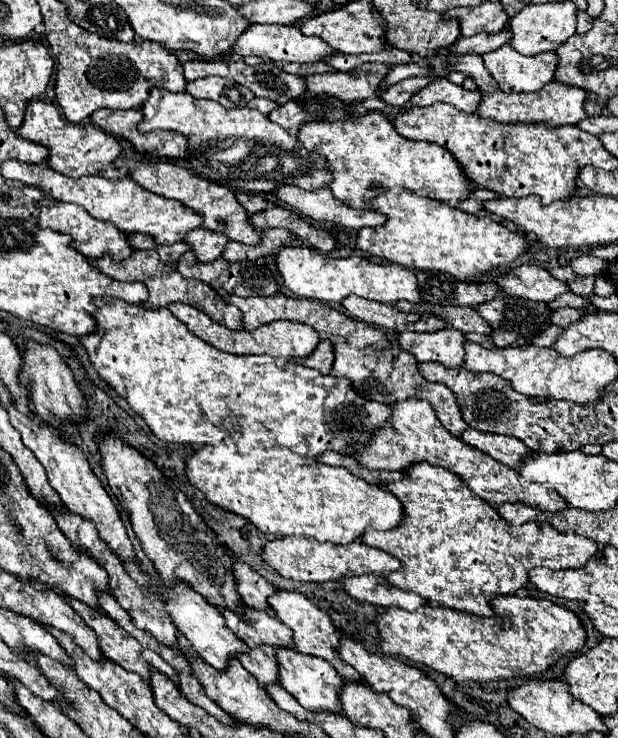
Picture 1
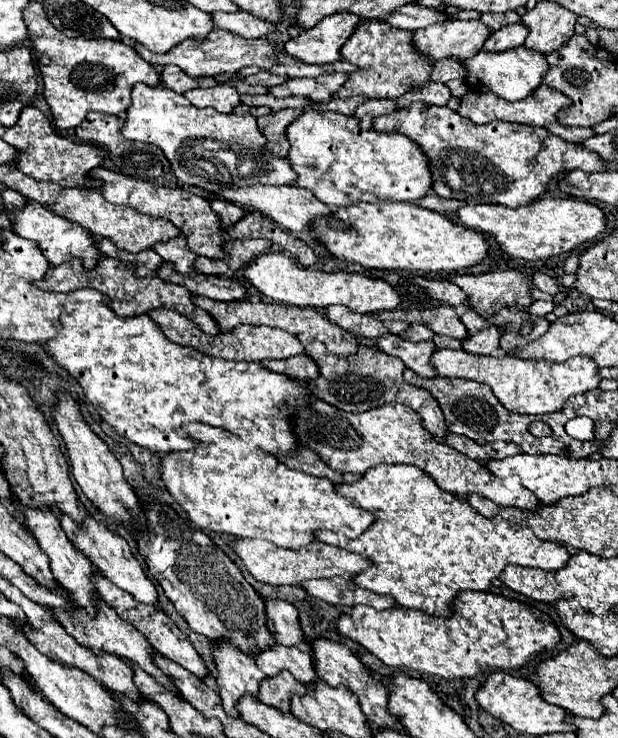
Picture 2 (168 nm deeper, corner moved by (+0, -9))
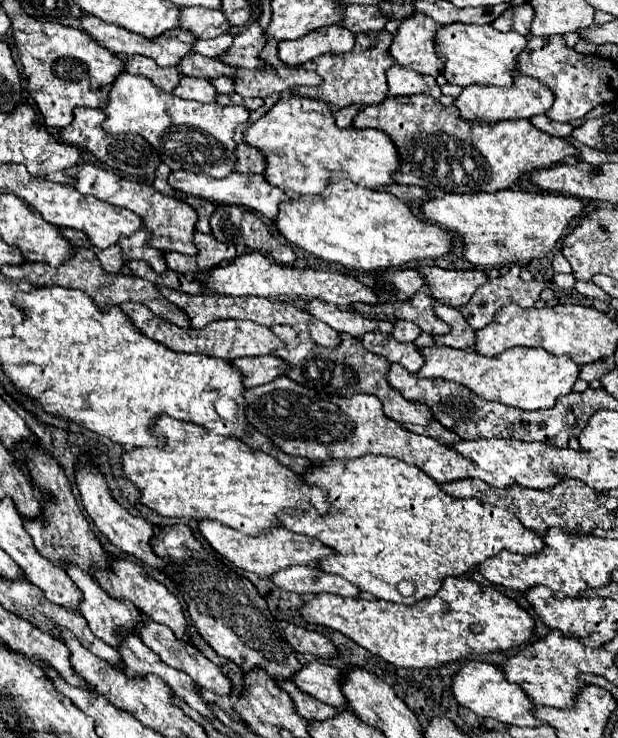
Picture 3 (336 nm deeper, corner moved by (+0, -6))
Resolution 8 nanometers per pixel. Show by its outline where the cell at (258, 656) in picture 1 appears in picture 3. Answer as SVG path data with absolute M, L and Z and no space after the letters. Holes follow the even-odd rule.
M284 680L284 684L278 684L284 692L290 694L290 698L294 700L296 704L296 710L302 718L306 720L318 720L318 722L324 722L324 720L330 720L338 714L336 708L328 706L328 704L320 704L320 700L304 694L292 680Z

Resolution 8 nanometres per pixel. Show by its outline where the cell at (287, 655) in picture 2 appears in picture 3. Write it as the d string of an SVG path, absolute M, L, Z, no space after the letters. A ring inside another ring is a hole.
M312 662L304 664L302 670L292 678L292 682L316 700L334 706L338 710L348 708L348 700L342 694L342 670L330 664Z

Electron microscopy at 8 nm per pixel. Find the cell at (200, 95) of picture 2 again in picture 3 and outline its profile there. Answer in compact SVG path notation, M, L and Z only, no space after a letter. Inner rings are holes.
M182 76L178 86L172 90L172 94L178 98L188 98L196 102L214 102L216 100L216 88L208 80L192 78L192 76Z

